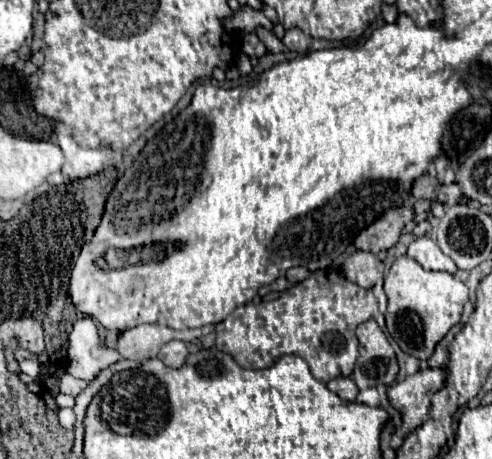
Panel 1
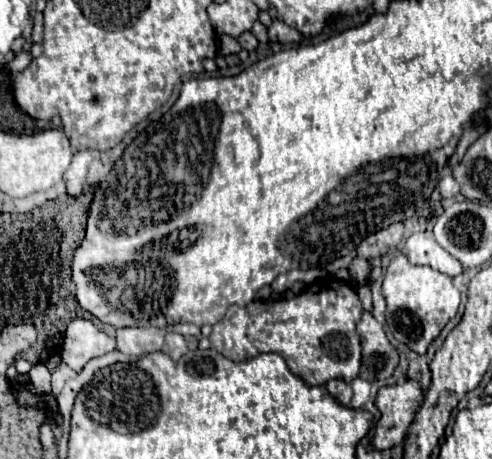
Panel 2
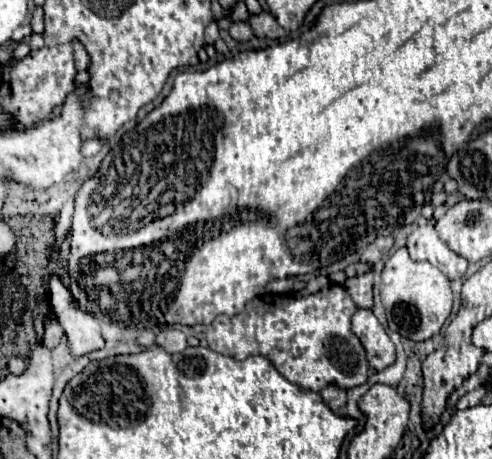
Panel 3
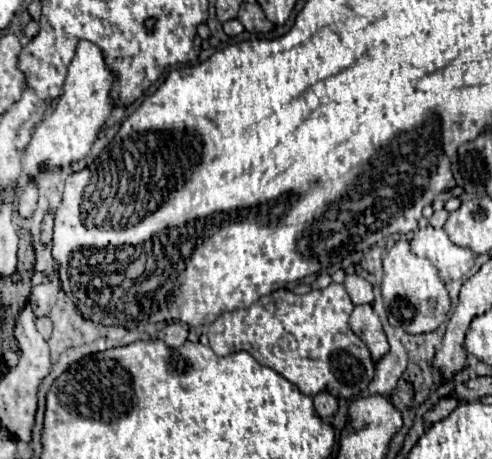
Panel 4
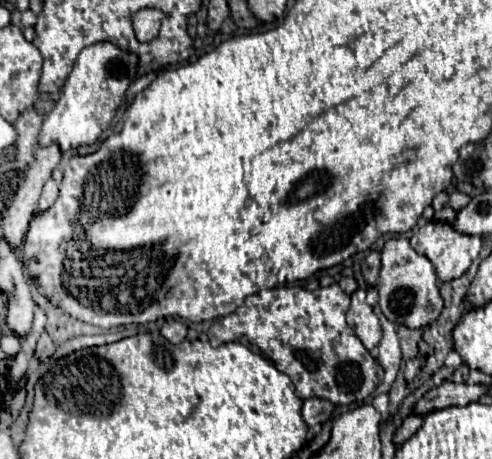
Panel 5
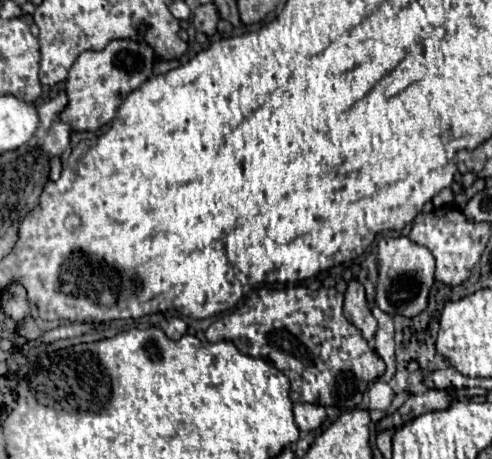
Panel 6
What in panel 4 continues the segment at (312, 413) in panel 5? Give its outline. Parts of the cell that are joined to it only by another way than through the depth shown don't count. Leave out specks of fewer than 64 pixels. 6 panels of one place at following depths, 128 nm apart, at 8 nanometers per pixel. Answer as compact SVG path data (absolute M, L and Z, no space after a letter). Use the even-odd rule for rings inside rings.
M320 392L316 396L312 396L314 400L314 408L316 408L316 414L322 418L322 420L328 420L334 416L334 412L338 410L338 400L328 394L328 392Z

